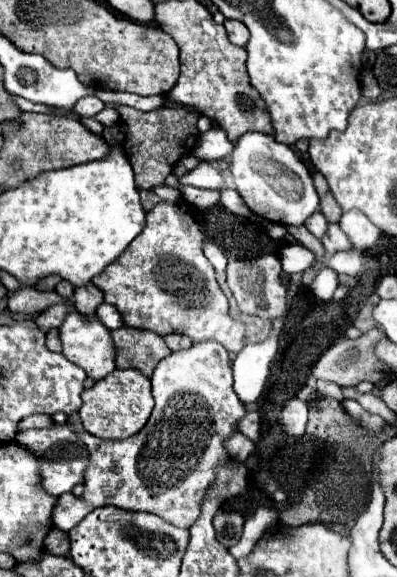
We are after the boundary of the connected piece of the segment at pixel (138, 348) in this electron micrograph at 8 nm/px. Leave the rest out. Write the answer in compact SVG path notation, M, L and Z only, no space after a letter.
M121 326L111 332L117 348L117 368L137 368L147 378L153 374L155 364L171 354L165 340L151 330L137 330L131 326Z

